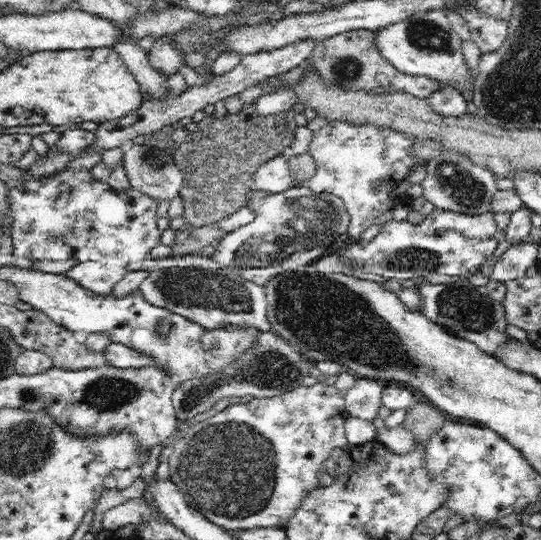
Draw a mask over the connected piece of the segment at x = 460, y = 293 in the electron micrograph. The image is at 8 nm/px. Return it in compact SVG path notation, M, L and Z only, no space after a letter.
M458 280L447 284L417 282L413 284L413 288L420 296L420 311L431 322L444 326L447 334L469 340L492 355L495 352L495 346L506 341L504 305L489 297L487 287L475 286L471 281Z

